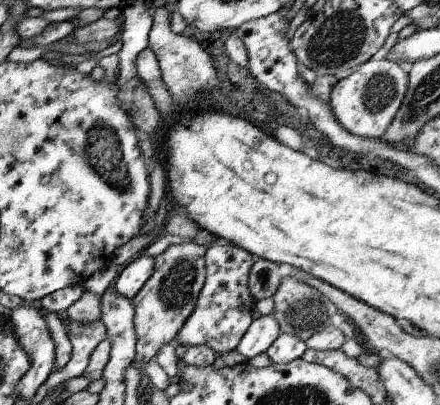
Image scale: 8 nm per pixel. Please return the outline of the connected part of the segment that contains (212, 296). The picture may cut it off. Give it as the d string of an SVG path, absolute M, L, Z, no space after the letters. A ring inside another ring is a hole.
M224 239L207 248L205 284L198 294L191 315L176 334L173 342L175 346L206 346L216 355L237 349L240 340L254 321L252 311L255 310L257 301L252 297L248 287L249 271L254 259L254 255Z

